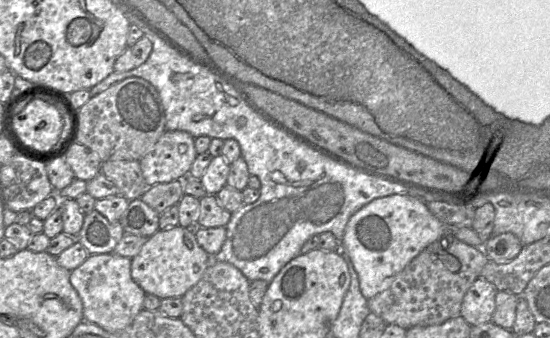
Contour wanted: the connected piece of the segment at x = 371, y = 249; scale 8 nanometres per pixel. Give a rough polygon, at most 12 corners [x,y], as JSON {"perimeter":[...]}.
{"perimeter":[[394,194],[351,216],[340,251],[376,296],[448,232],[419,198]]}

